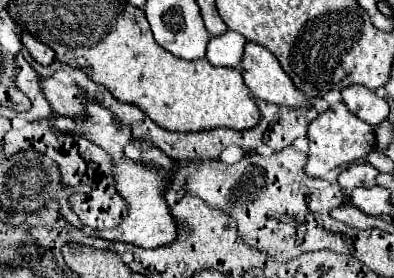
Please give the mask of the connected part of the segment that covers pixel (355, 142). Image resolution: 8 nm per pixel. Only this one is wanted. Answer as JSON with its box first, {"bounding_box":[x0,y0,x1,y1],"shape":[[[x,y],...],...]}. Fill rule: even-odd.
{"bounding_box":[306,102,376,176],"shape":[[[342,102],[330,106],[330,110],[320,114],[310,124],[308,140],[310,140],[310,156],[306,164],[306,174],[310,176],[324,176],[326,172],[334,170],[344,162],[354,162],[358,158],[368,156],[376,148],[374,128],[368,126],[366,122],[360,122],[360,118],[356,118]]]}

